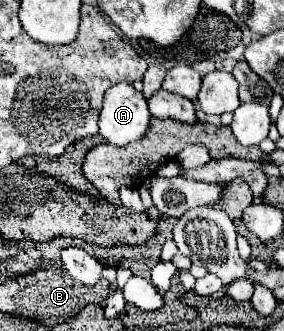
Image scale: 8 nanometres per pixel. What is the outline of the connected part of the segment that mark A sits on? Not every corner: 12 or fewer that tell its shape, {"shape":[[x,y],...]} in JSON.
{"shape":[[131,84],[103,96],[99,136],[113,146],[139,140],[149,110]]}

